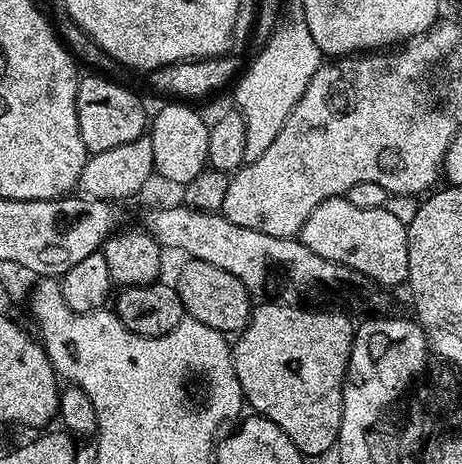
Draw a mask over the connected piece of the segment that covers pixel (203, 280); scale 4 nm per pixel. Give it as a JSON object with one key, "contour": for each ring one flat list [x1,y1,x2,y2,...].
{"contour":[[188,259,186,263,179,272,179,284,177,283,184,313,190,319,224,334,242,332,251,317,252,293,248,292,238,278,229,274,229,270,221,270,221,266,209,266,209,262,193,259]]}

